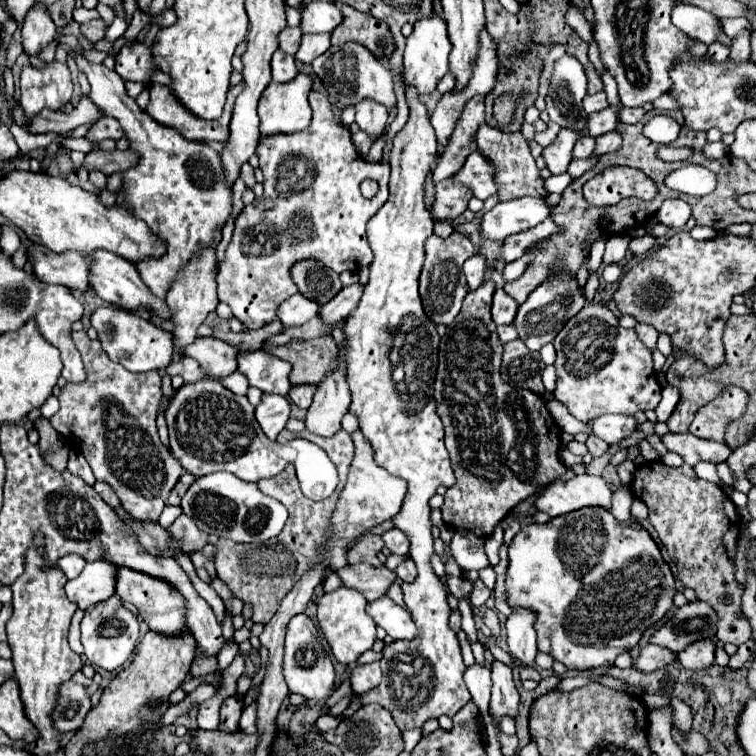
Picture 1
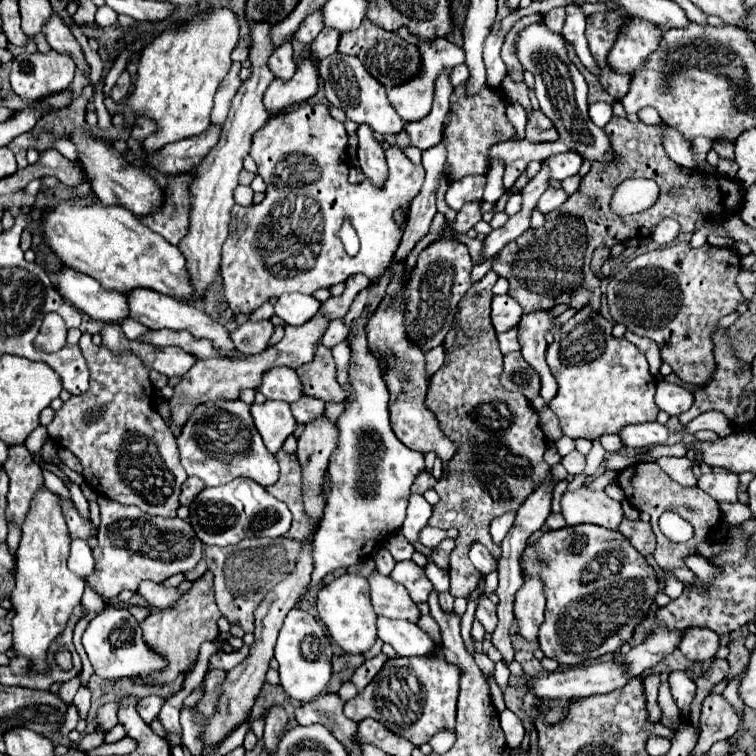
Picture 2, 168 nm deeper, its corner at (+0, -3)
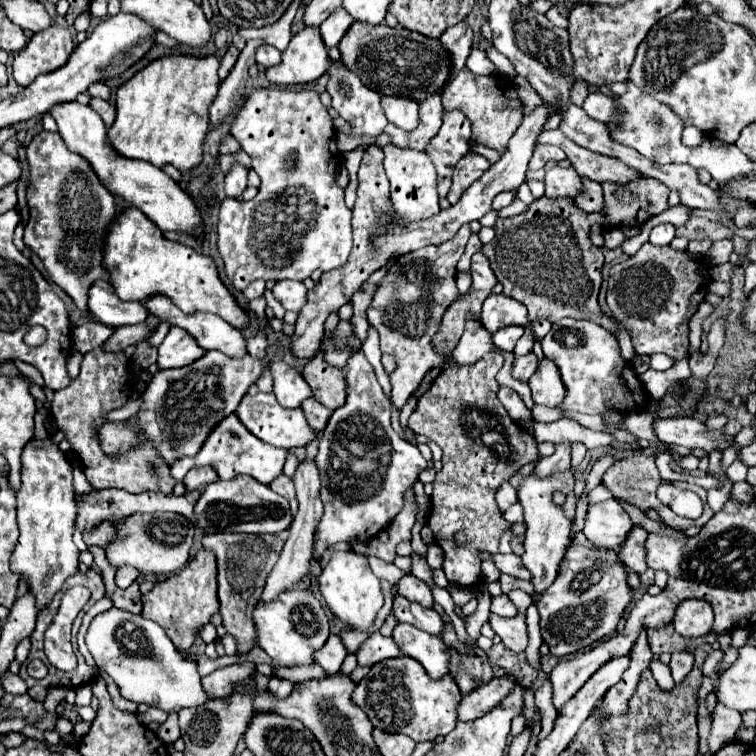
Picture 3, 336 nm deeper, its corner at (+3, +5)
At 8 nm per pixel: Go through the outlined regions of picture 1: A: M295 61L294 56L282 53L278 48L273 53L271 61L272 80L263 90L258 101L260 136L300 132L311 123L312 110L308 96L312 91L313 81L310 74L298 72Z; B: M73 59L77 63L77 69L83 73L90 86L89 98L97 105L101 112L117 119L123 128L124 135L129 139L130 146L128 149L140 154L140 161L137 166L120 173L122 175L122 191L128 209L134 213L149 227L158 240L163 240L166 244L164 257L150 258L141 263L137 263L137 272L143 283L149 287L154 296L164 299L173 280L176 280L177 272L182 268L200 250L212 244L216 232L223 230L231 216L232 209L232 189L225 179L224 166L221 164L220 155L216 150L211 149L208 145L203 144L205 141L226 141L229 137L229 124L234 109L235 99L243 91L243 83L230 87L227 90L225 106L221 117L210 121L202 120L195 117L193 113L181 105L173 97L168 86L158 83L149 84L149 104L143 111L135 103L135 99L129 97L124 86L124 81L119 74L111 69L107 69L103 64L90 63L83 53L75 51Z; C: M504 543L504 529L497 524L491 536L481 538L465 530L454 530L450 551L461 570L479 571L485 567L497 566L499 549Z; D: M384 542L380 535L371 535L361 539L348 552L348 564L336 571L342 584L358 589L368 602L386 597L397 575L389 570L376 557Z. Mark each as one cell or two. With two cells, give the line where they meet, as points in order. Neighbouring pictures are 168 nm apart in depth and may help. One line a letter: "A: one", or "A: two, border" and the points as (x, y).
A: two, border (298, 72), (293, 78), (285, 82), (272, 80)
B: two, border (143, 112), (159, 124), (175, 128), (186, 138), (201, 142)
C: two, border (484, 538), (483, 547), (490, 565)
D: two, border (349, 563), (366, 561), (373, 565), (381, 564)

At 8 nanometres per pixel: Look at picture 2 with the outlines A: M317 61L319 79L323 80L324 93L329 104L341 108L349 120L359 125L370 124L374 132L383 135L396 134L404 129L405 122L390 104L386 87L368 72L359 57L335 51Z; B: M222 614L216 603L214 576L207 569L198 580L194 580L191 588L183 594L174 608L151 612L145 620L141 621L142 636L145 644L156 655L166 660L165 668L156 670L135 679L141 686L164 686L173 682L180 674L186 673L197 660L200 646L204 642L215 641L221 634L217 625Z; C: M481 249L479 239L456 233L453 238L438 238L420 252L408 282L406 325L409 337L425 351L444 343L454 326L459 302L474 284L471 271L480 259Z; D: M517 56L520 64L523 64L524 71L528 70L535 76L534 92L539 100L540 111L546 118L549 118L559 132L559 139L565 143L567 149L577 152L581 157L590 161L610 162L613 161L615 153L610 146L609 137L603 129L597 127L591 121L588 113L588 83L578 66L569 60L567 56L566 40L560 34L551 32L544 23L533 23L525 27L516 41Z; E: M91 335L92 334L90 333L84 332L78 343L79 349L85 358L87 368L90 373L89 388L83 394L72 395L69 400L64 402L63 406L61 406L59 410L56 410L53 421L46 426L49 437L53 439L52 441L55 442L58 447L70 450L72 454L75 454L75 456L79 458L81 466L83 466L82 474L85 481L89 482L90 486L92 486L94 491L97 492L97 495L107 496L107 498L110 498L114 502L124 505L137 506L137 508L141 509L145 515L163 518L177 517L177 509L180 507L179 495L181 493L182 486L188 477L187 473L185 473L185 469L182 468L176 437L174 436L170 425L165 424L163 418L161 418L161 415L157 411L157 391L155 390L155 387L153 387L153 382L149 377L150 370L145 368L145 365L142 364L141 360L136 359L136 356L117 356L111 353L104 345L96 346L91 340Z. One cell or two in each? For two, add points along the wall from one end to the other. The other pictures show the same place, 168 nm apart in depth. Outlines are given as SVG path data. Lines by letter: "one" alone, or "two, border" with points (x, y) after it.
A: one
B: one
C: two, border (453, 238), (456, 238), (466, 247), (470, 257), (475, 262)
D: one
E: one

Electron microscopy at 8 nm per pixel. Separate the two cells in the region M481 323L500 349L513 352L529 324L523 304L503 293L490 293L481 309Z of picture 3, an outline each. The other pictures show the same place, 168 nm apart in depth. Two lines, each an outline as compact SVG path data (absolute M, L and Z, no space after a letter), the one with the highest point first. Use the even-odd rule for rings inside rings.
M490 293L481 309L481 323L487 332L494 335L501 328L513 325L527 327L529 324L527 309L523 304L503 293Z
M513 325L498 330L498 332L493 335L493 339L500 349L513 352L517 342L522 338L524 332L525 327Z

